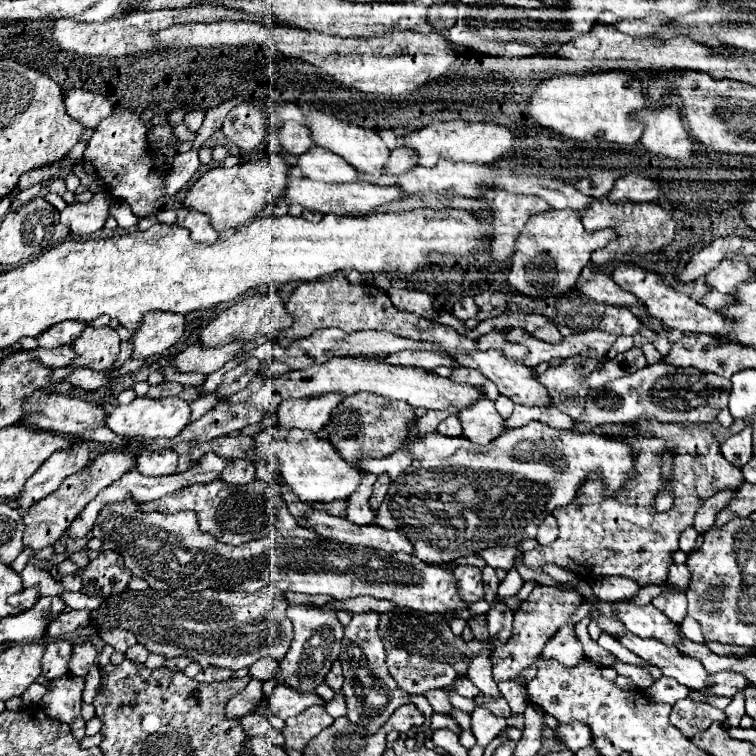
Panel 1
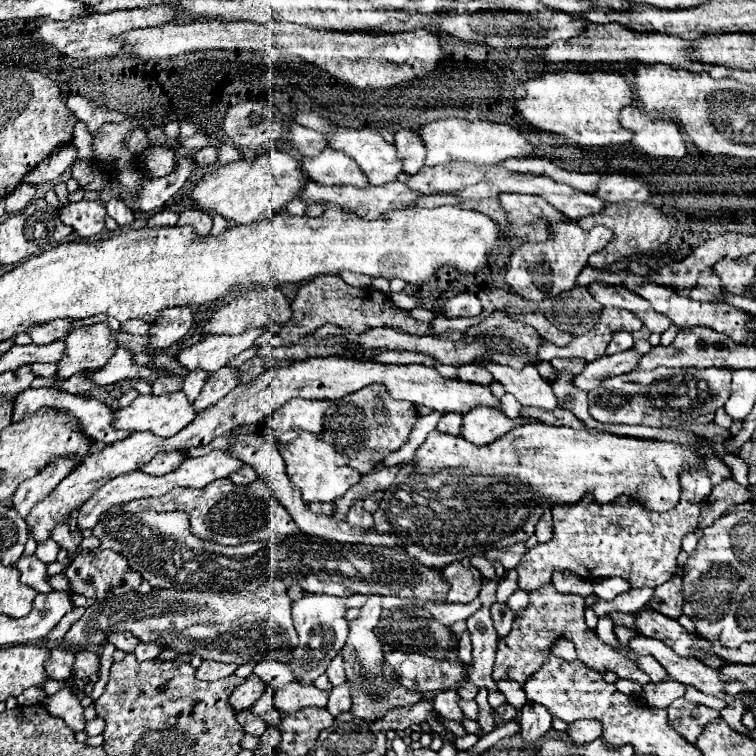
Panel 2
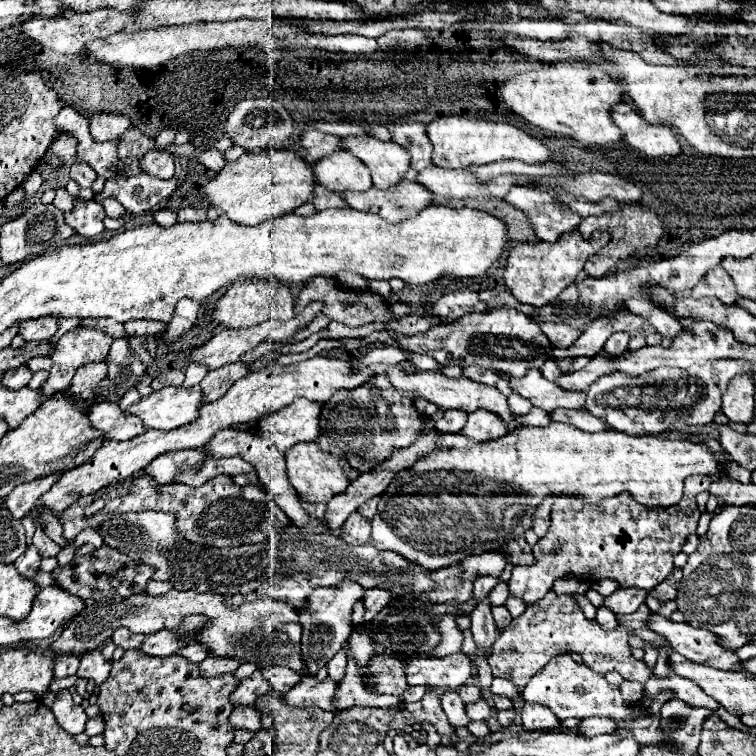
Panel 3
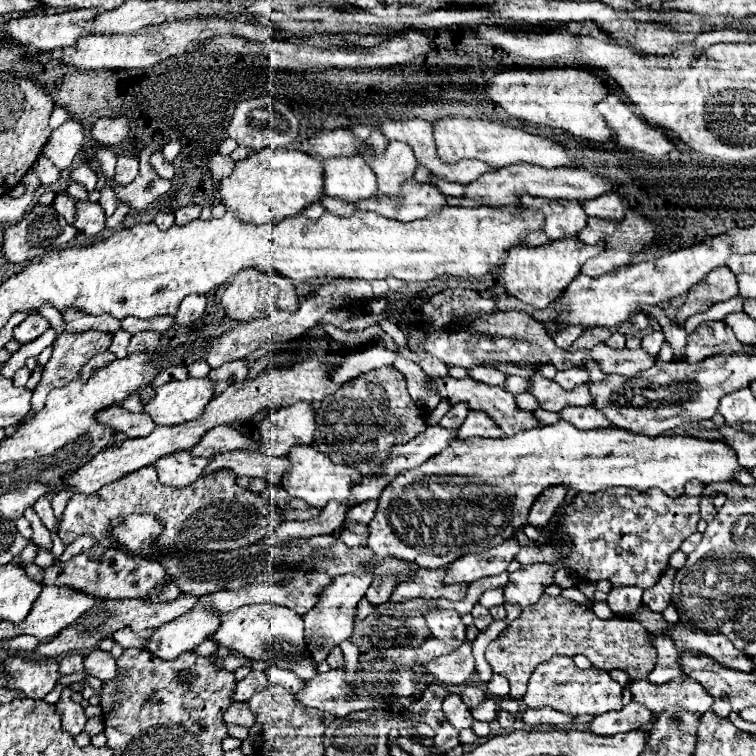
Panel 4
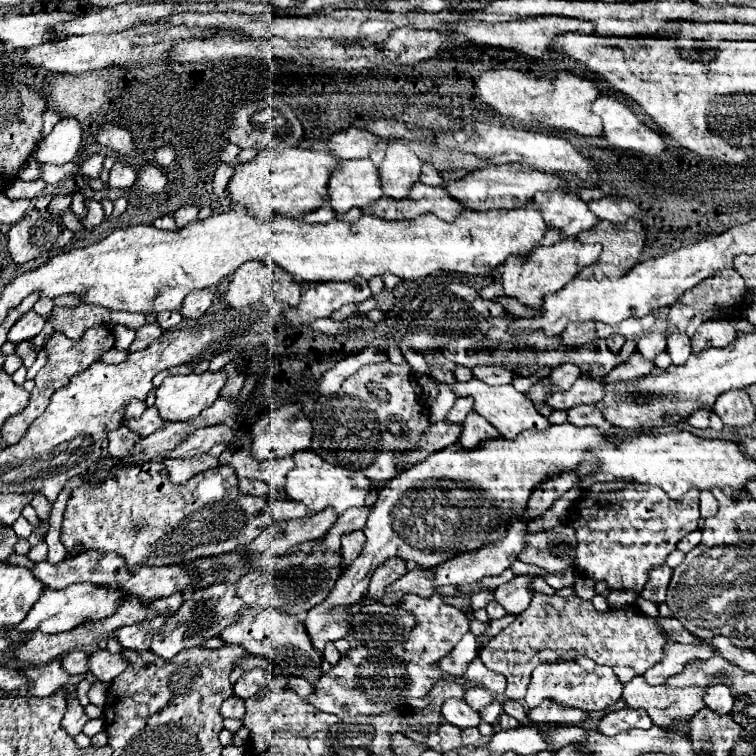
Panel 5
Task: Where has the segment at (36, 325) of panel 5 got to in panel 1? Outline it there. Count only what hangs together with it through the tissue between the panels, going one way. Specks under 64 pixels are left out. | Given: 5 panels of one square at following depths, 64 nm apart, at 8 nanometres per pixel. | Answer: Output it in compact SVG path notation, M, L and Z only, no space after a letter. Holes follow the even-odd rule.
M60 322L56 326L52 326L50 330L46 330L44 334L38 336L38 344L40 348L56 348L60 344L72 344L72 340L76 340L76 336L80 336L80 332L84 332L88 324L86 322Z

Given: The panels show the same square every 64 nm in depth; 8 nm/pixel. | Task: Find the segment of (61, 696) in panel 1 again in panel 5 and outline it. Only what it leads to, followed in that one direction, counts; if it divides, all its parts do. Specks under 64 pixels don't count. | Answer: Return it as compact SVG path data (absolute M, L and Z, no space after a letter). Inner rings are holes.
M66 692L66 700L68 700L68 710L66 710L64 718L62 718L62 728L70 736L76 736L76 734L82 732L82 726L88 722L88 716L86 716L84 708L80 706L74 692Z

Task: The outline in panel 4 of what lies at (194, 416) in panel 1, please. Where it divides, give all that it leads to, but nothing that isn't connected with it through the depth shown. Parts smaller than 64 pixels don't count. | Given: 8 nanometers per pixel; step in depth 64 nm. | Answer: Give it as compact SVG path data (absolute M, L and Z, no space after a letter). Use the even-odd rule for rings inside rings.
M246 360L228 362L228 364L222 364L220 368L212 370L212 374L224 374L224 380L220 380L220 382L214 386L214 396L218 396L218 394L222 394L230 384L242 382L242 380L248 376L248 364L246 364Z

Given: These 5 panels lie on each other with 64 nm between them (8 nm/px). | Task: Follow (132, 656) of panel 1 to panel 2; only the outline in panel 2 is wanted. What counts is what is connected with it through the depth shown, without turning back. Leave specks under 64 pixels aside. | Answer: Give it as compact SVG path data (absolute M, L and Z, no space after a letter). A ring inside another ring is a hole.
M140 642L140 644L134 648L136 660L142 660L142 662L156 658L160 652L162 652L162 648L156 646L156 644L142 644L142 642Z

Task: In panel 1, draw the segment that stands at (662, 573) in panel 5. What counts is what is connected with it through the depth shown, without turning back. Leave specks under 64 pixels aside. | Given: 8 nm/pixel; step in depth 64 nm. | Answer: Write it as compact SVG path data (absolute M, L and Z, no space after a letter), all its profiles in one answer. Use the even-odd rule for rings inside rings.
M664 588L666 592L658 598L652 600L652 604L664 612L674 624L682 624L682 620L686 618L686 596L684 592L672 592L670 588Z

